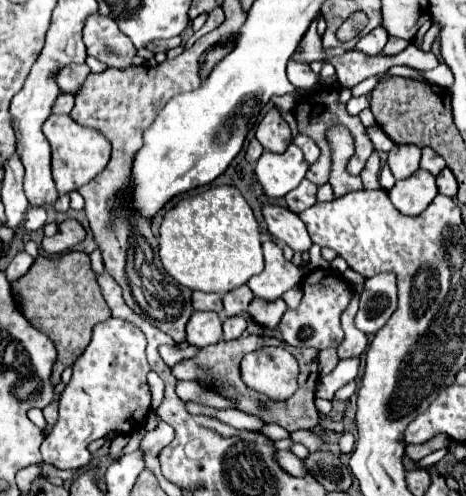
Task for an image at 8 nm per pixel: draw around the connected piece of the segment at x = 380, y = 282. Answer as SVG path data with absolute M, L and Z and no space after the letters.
M377 274L365 280L355 324L365 334L375 334L397 308L397 278L395 274Z

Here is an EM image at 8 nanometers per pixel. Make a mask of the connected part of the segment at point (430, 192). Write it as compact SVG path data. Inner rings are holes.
M417 170L409 178L395 182L395 186L389 190L393 206L407 216L421 214L435 196L437 196L435 176L429 174L427 170Z

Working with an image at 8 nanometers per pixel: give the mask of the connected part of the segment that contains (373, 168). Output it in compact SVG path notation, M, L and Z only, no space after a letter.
M373 152L371 158L367 160L367 166L365 166L363 172L361 172L363 186L365 186L367 190L375 190L375 188L379 188L379 170L381 170L381 166L379 166L379 154Z

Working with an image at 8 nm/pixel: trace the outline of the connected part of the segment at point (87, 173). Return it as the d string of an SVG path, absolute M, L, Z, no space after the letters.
M51 114L43 124L43 134L51 144L51 168L59 194L67 194L81 188L85 182L95 178L109 162L109 140L101 132L77 124L69 114Z

